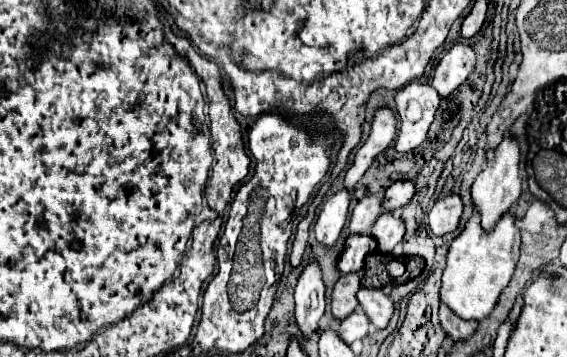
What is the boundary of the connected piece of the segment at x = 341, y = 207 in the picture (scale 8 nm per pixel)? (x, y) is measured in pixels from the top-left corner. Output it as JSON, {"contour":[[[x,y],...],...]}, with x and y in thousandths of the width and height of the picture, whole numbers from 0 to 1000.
{"contour":[[[603,527],[571,566],[571,577],[557,611],[557,633],[554,633],[554,650],[557,650],[557,667],[564,683],[571,683],[571,689],[593,683],[593,672],[603,650],[603,633],[610,622],[610,605],[614,605],[617,560],[621,560],[617,532]]]}

